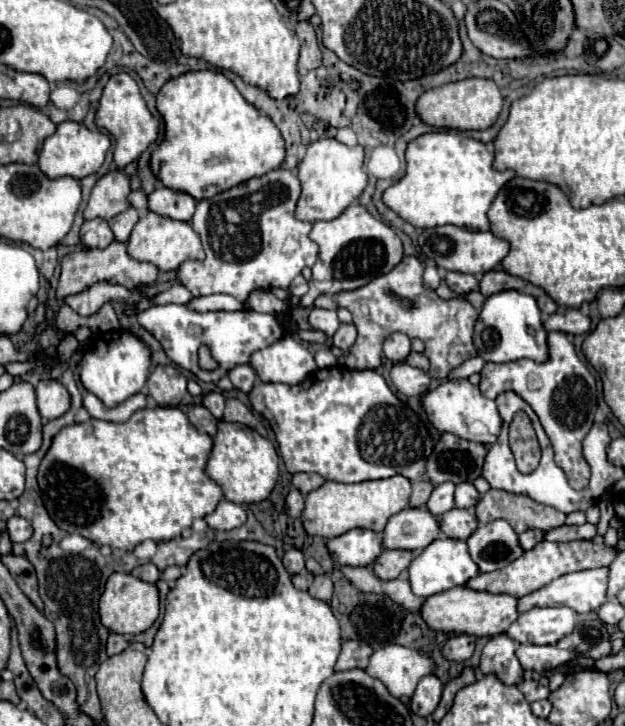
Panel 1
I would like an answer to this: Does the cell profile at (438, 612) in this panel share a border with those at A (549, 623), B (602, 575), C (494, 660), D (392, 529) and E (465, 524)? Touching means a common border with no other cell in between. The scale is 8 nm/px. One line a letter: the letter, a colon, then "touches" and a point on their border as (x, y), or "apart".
A: touches (512, 623)
B: touches (518, 606)
C: touches (496, 634)
D: apart
E: apart

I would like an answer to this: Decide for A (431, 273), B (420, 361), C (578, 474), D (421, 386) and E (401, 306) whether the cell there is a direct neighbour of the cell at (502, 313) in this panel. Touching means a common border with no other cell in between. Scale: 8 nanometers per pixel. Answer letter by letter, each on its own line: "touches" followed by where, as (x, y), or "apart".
A: apart
B: apart
C: touches (525, 357)
D: apart
E: touches (473, 334)

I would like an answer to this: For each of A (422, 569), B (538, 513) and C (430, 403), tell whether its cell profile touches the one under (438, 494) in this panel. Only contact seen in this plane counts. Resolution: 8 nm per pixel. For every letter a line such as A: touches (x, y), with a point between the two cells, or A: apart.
A: apart
B: apart
C: apart

